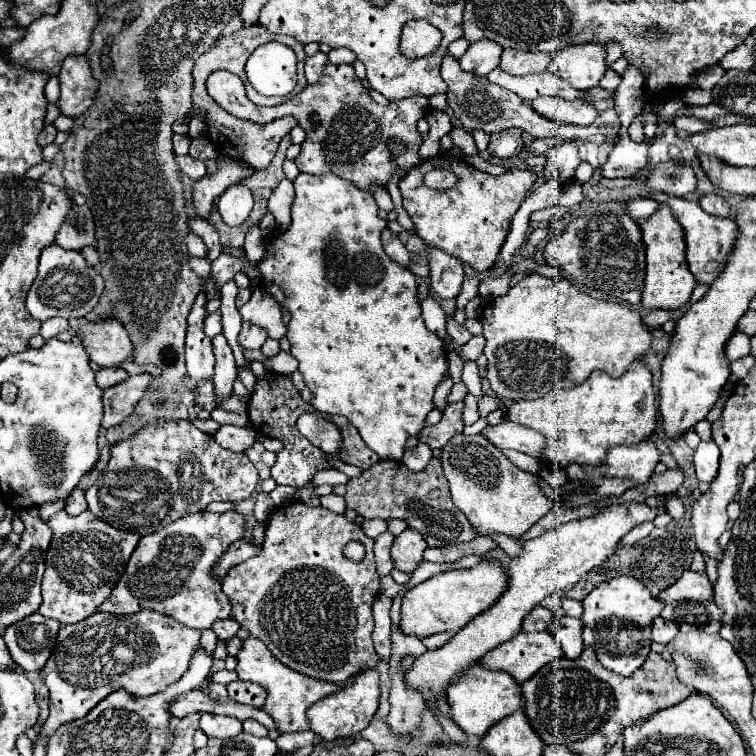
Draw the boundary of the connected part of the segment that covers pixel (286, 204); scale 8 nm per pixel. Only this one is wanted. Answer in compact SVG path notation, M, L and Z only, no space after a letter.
M283 178L281 184L273 190L271 198L269 198L269 212L275 216L277 220L277 230L283 232L287 226L289 226L289 208L293 204L293 198L295 198L295 190L293 190L293 182Z

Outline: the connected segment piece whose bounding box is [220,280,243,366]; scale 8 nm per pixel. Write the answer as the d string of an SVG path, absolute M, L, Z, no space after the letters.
M229 280L225 286L223 286L223 300L221 300L220 312L223 314L223 336L227 338L233 354L235 354L235 360L237 360L237 366L243 366L243 350L239 348L239 342L237 342L237 336L241 332L241 314L235 306L235 296L237 296L239 288L235 284L235 280Z

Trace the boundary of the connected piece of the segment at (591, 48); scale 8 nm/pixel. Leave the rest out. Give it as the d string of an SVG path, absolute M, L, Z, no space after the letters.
M595 42L567 46L553 54L547 70L561 76L579 90L589 90L597 86L607 72L605 56L607 56L605 46Z

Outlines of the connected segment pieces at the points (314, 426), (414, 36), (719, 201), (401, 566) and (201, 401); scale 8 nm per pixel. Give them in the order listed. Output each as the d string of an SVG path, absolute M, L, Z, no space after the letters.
M305 412L305 414L301 414L301 418L297 420L297 428L299 428L299 432L301 432L313 446L325 450L327 454L339 452L339 448L341 448L341 434L339 434L339 428L337 428L333 422L321 418L321 416L317 416L317 414Z
M409 20L403 26L400 39L401 53L410 59L432 54L441 42L441 32L425 20Z
M705 194L699 198L699 204L705 212L709 212L713 216L721 216L721 218L729 216L729 204L719 194Z
M407 528L403 534L399 534L395 538L393 548L391 548L391 558L393 558L395 568L411 574L419 566L419 562L423 560L425 548L427 548L427 544L421 538L421 534Z
M201 380L195 386L195 404L203 410L212 411L216 405L214 385L212 381Z

